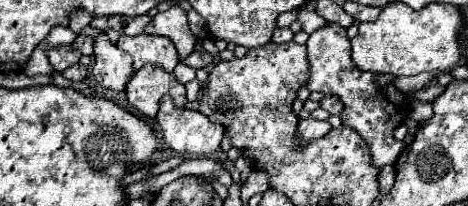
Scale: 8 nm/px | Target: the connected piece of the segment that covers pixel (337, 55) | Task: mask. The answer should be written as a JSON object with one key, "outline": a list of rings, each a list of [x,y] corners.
{"outline":[[[324,25],[322,29],[314,31],[306,43],[308,47],[308,61],[310,61],[310,81],[308,87],[312,91],[322,91],[322,93],[336,93],[342,103],[342,121],[346,127],[352,127],[358,131],[358,135],[364,139],[364,143],[372,151],[372,161],[376,167],[384,165],[394,165],[402,149],[406,147],[404,141],[394,139],[394,129],[406,121],[410,105],[406,103],[406,95],[400,93],[394,85],[388,85],[380,89],[374,79],[374,73],[360,71],[350,55],[350,39],[346,31],[340,25]]]}

